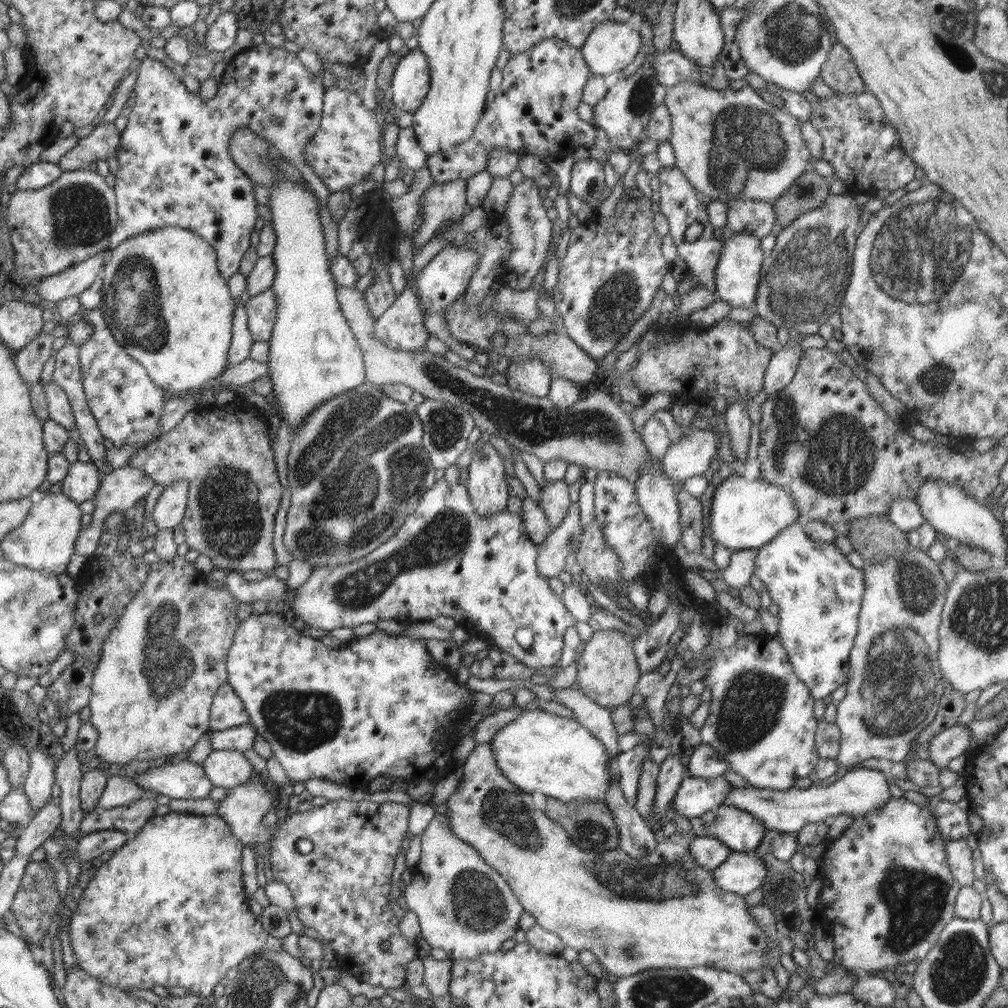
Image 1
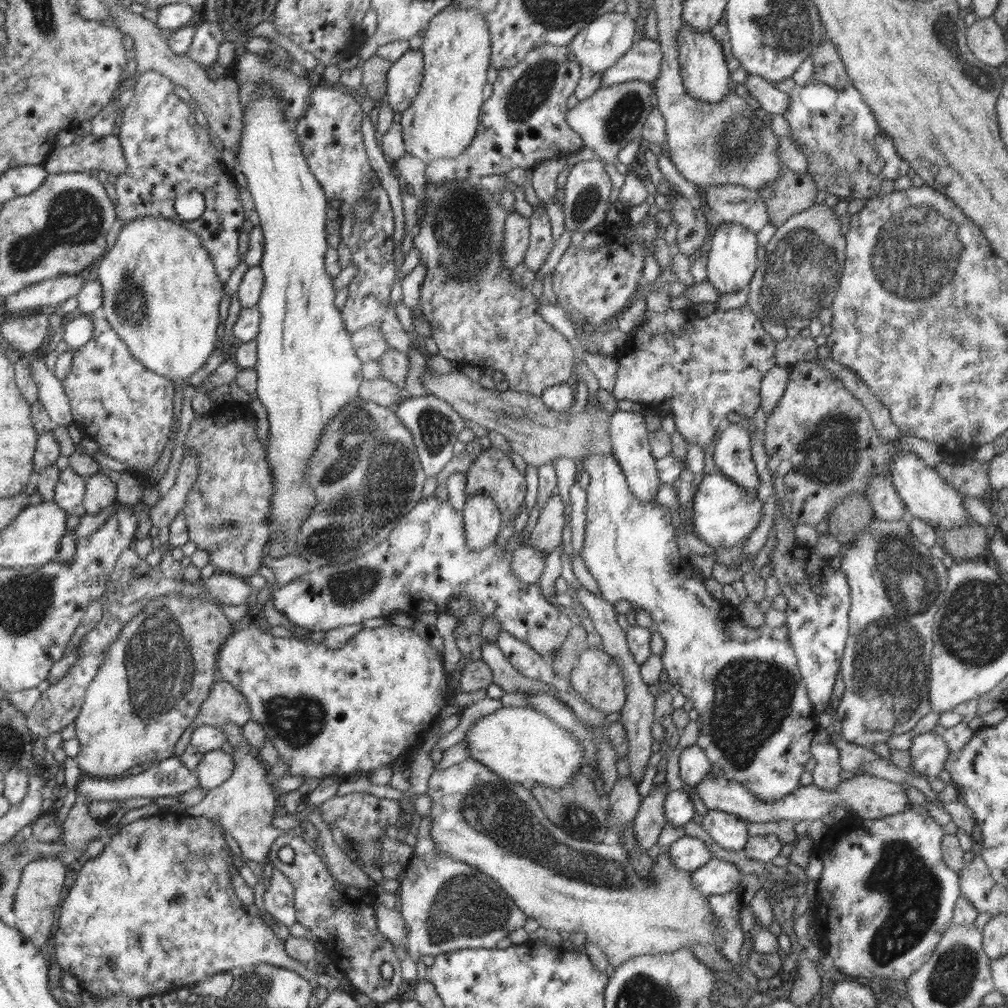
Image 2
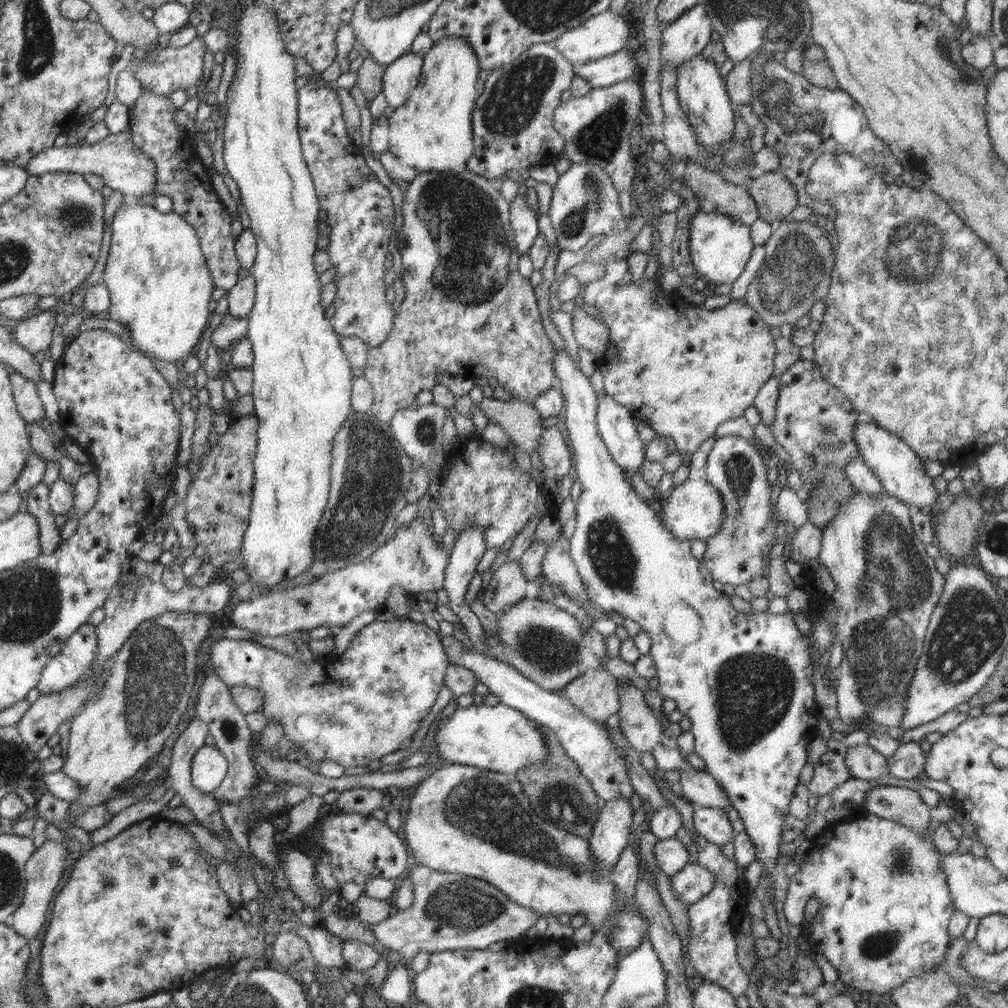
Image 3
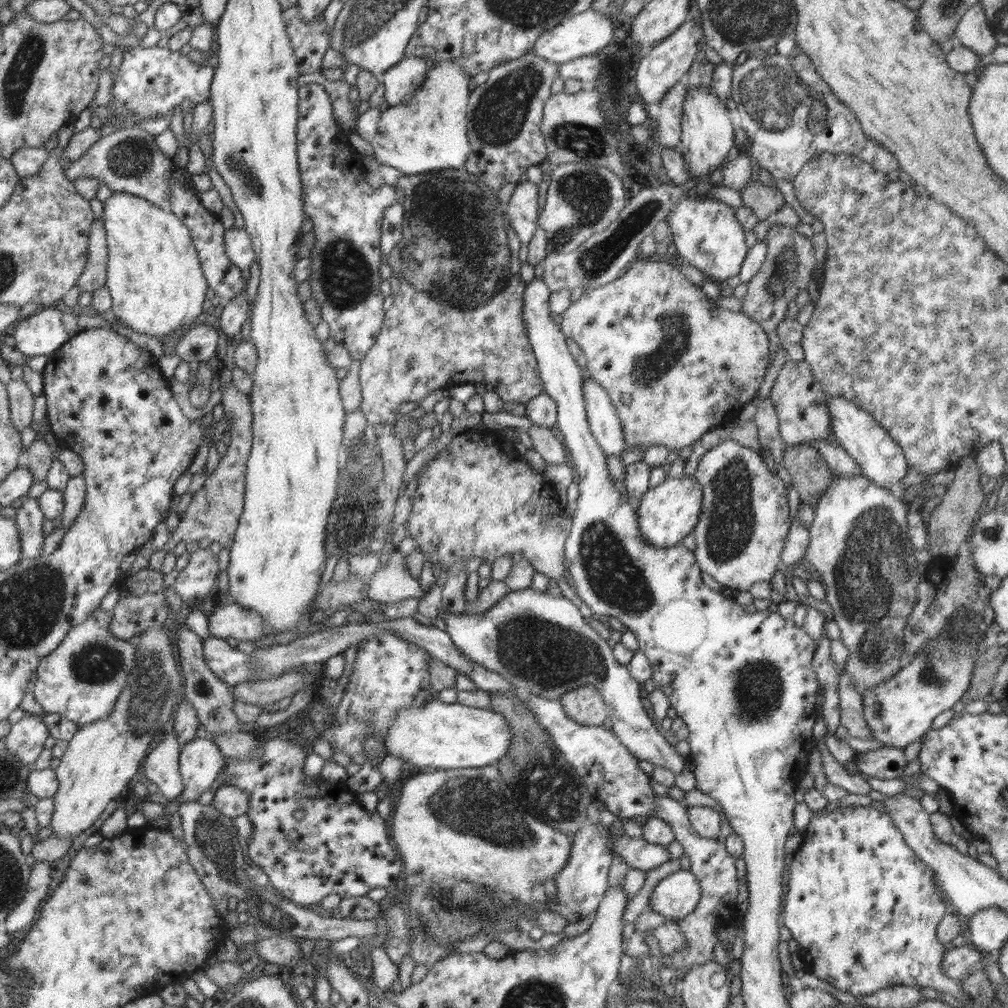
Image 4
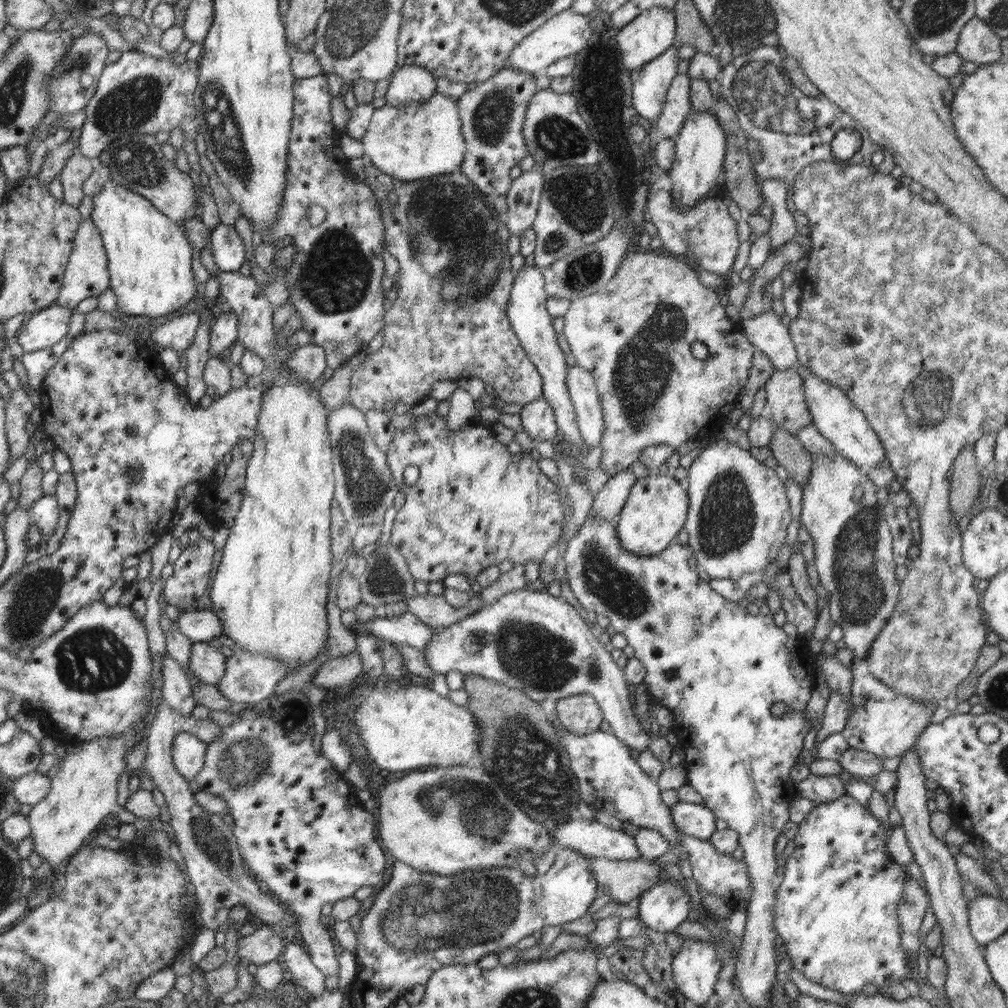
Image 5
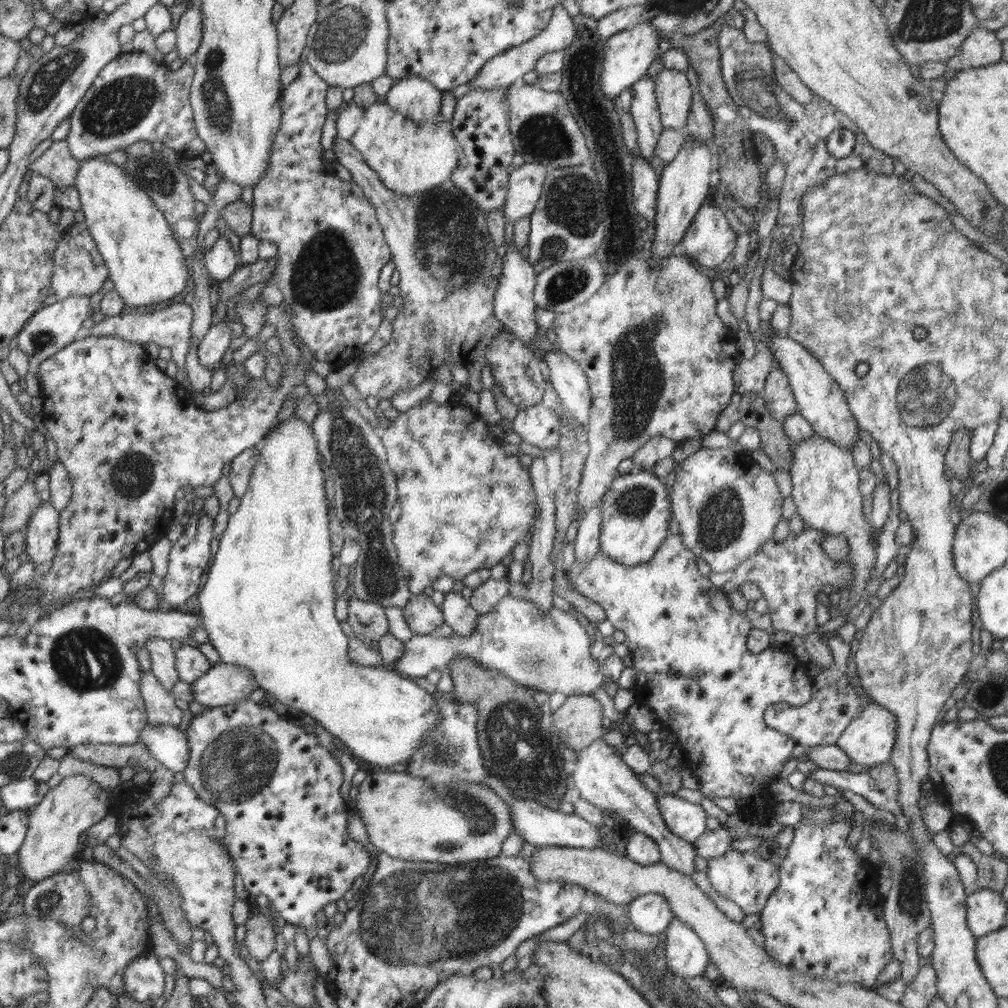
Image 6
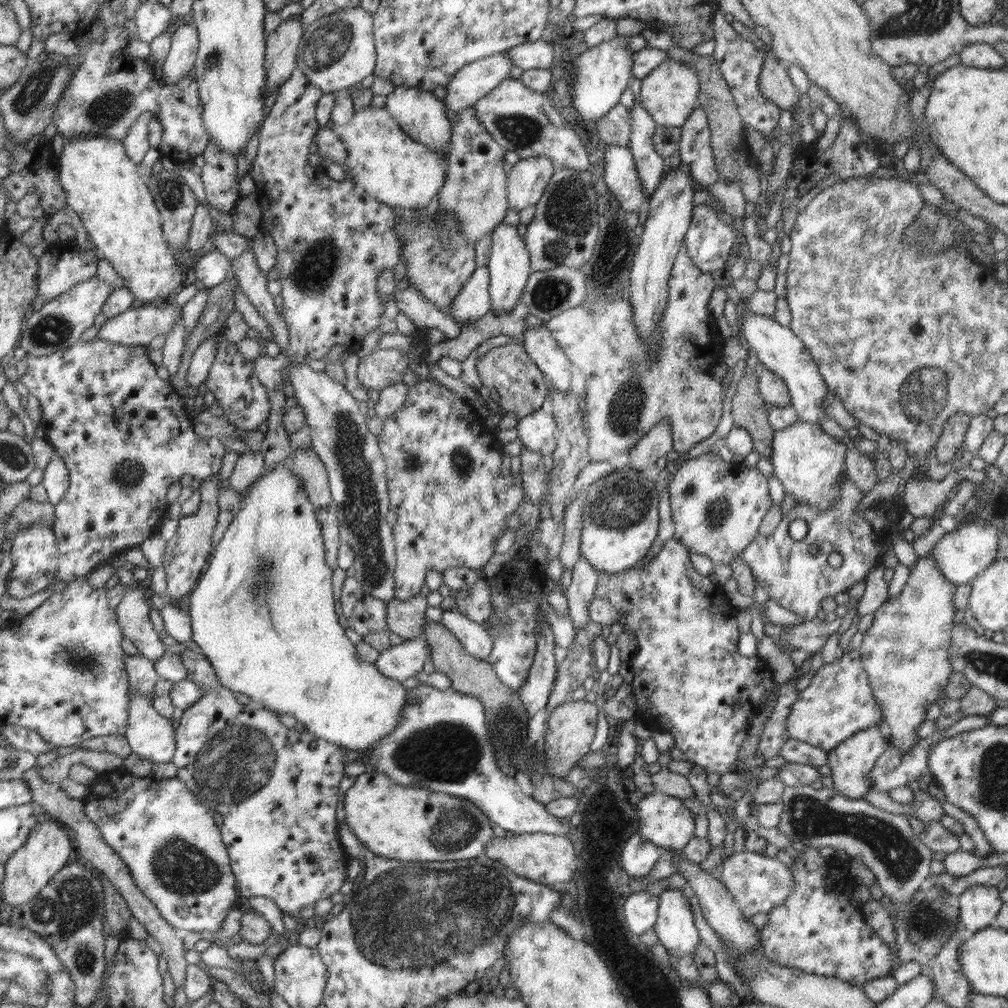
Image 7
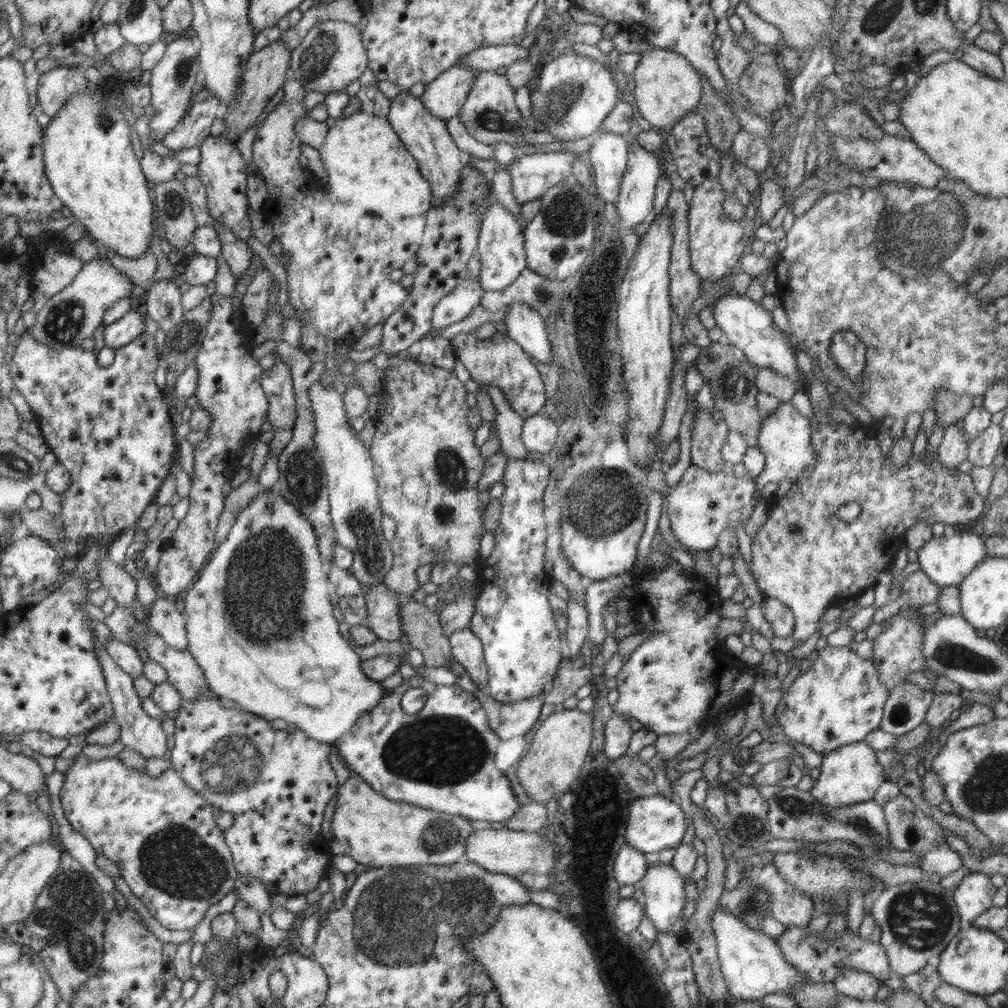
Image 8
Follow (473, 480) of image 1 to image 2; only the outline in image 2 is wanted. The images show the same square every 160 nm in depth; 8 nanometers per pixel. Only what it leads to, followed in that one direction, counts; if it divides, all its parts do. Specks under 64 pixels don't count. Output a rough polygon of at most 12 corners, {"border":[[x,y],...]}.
{"border":[[483,492],[462,514],[468,548],[488,546],[502,528],[499,508]]}

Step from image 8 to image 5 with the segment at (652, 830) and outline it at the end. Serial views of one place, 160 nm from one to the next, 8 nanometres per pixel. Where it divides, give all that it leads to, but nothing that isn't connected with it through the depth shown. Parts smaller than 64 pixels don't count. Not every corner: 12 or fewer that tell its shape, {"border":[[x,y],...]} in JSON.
{"border":[[678,802],[674,825],[701,840],[714,834],[716,816],[703,804]]}

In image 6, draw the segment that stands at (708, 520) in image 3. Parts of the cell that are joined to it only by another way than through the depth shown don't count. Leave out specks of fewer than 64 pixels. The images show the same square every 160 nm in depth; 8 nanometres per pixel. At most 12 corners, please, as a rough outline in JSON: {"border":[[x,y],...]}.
{"border":[[636,469],[601,498],[599,552],[650,561],[670,532],[665,484]]}

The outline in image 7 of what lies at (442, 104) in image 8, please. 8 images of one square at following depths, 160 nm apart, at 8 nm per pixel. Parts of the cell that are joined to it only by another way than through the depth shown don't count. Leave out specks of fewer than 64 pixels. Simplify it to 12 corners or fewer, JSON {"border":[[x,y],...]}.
{"border":[[504,52],[466,63],[446,86],[458,114],[510,77]]}

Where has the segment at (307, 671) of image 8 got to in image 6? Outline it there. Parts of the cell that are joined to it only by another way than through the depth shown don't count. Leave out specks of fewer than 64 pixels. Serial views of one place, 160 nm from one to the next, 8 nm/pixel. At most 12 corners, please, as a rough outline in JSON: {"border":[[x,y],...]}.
{"border":[[264,436],[199,590],[222,663],[373,765],[437,727],[349,659],[321,454]]}

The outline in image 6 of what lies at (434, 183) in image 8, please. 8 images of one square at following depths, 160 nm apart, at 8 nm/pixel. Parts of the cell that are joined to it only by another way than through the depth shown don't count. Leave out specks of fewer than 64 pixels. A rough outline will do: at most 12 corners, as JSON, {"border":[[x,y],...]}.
{"border":[[419,76],[394,81],[386,104],[416,123],[440,113],[442,91]]}

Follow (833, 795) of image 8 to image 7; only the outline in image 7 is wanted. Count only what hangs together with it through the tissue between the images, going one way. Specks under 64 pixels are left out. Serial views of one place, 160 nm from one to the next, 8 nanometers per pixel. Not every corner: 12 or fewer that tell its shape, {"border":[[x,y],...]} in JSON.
{"border":[[885,725],[827,751],[833,786],[845,798],[870,792],[868,773],[890,746]]}

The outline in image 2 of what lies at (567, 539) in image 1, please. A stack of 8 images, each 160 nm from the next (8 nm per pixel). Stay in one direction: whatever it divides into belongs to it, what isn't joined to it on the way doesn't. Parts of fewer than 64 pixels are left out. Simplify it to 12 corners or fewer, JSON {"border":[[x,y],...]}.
{"border":[[530,544],[513,551],[511,571],[518,581],[540,580],[545,558]]}

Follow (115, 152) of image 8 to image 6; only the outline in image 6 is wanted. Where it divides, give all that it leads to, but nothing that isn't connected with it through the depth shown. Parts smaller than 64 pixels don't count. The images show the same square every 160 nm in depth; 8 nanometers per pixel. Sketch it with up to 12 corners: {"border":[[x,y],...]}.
{"border":[[104,157],[74,181],[114,291],[133,309],[190,288],[163,212]]}

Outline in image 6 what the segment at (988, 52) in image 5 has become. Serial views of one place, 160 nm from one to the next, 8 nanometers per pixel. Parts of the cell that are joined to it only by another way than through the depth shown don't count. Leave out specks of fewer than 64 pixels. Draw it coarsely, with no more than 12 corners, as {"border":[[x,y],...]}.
{"border":[[977,26],[946,63],[961,71],[1002,61],[995,31]]}

